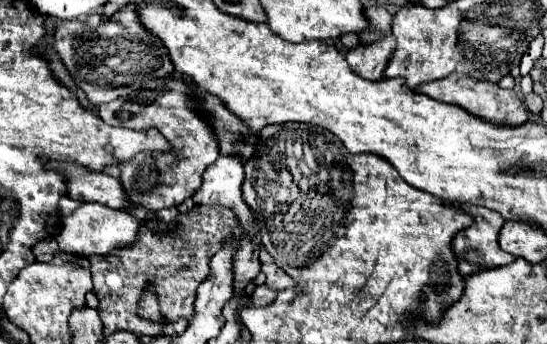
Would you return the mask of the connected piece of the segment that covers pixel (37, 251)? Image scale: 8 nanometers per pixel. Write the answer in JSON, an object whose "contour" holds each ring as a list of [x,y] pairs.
{"contour":[[[51,238],[38,242],[34,245],[32,250],[34,250],[34,256],[38,257],[42,254],[55,255],[59,251],[59,247],[57,241],[54,238]]]}

